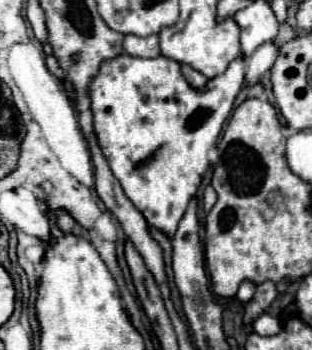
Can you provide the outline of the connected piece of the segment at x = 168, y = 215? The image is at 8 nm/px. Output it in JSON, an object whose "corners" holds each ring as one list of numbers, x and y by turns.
{"corners":[[127,53,105,59,91,81,93,127,109,167,145,221,169,239,173,239,177,223,209,169,207,153,215,145,243,83,245,61,241,57,223,75,211,79,205,91,197,91,187,85,173,59,163,55,141,59]]}

